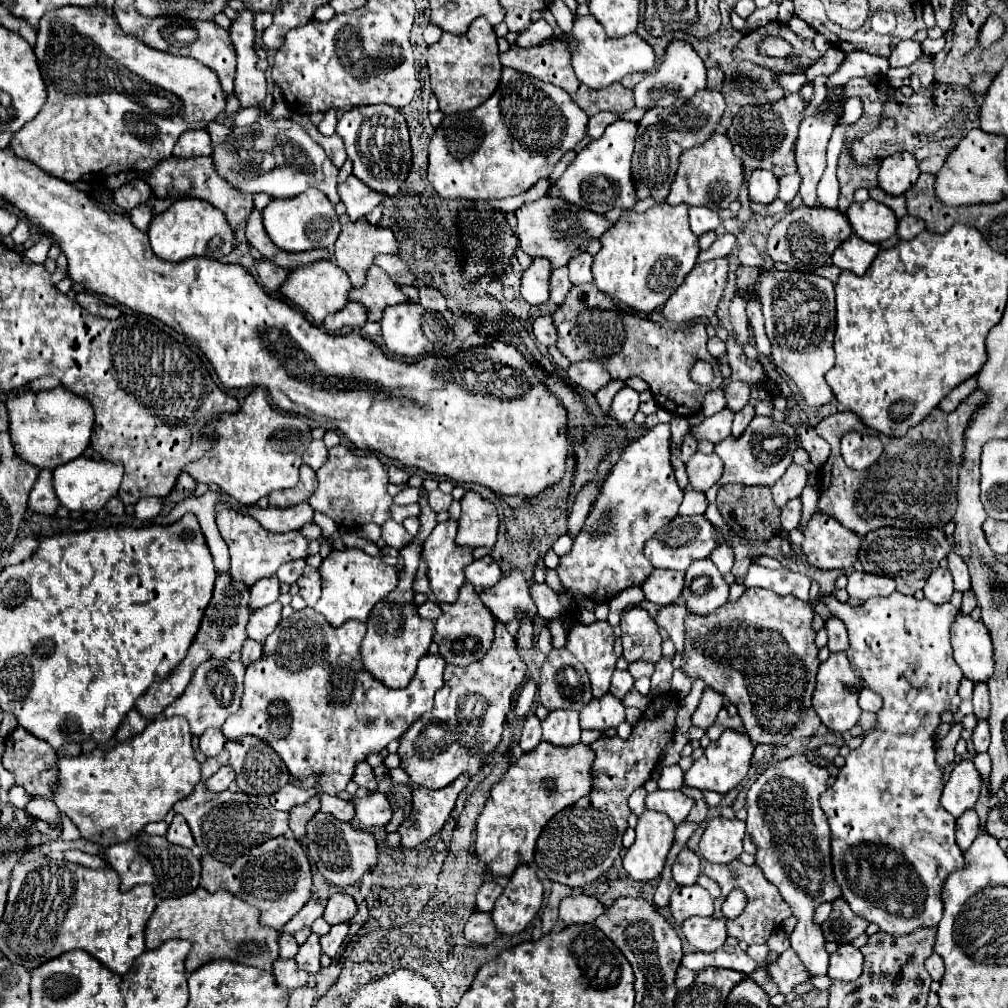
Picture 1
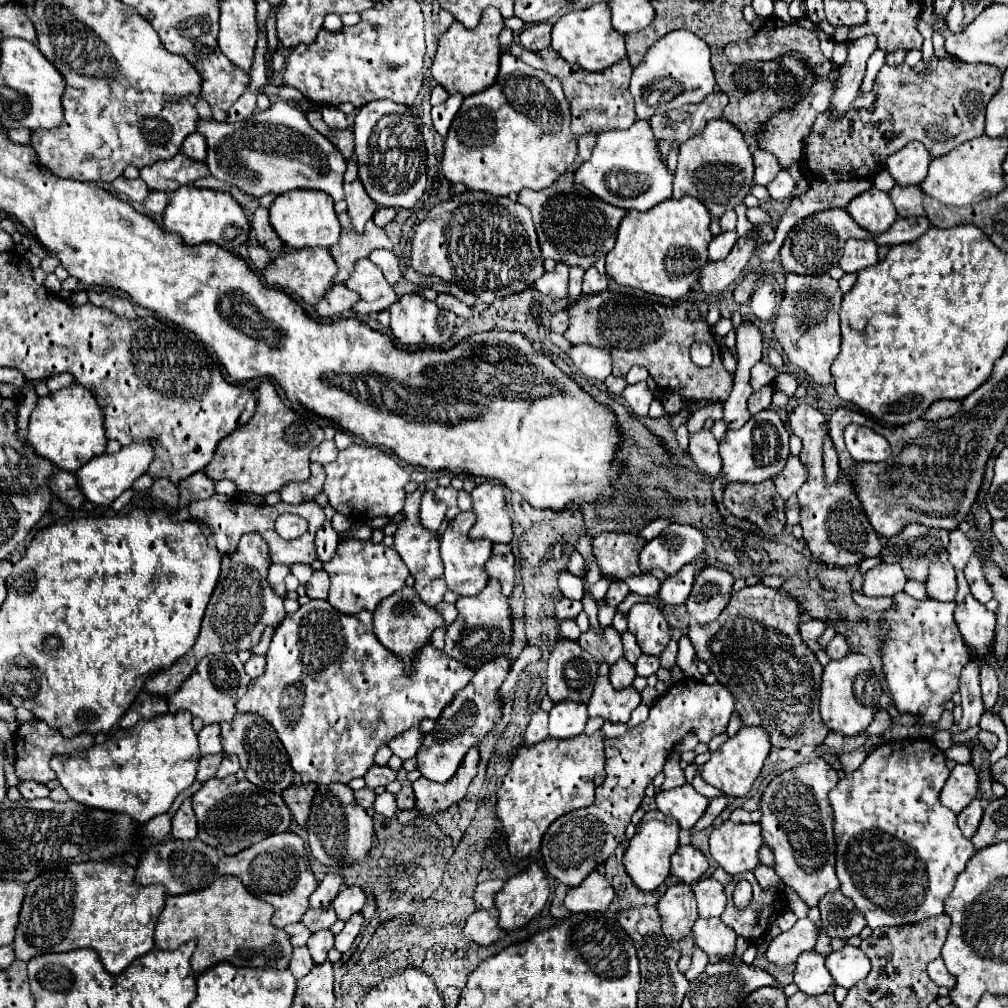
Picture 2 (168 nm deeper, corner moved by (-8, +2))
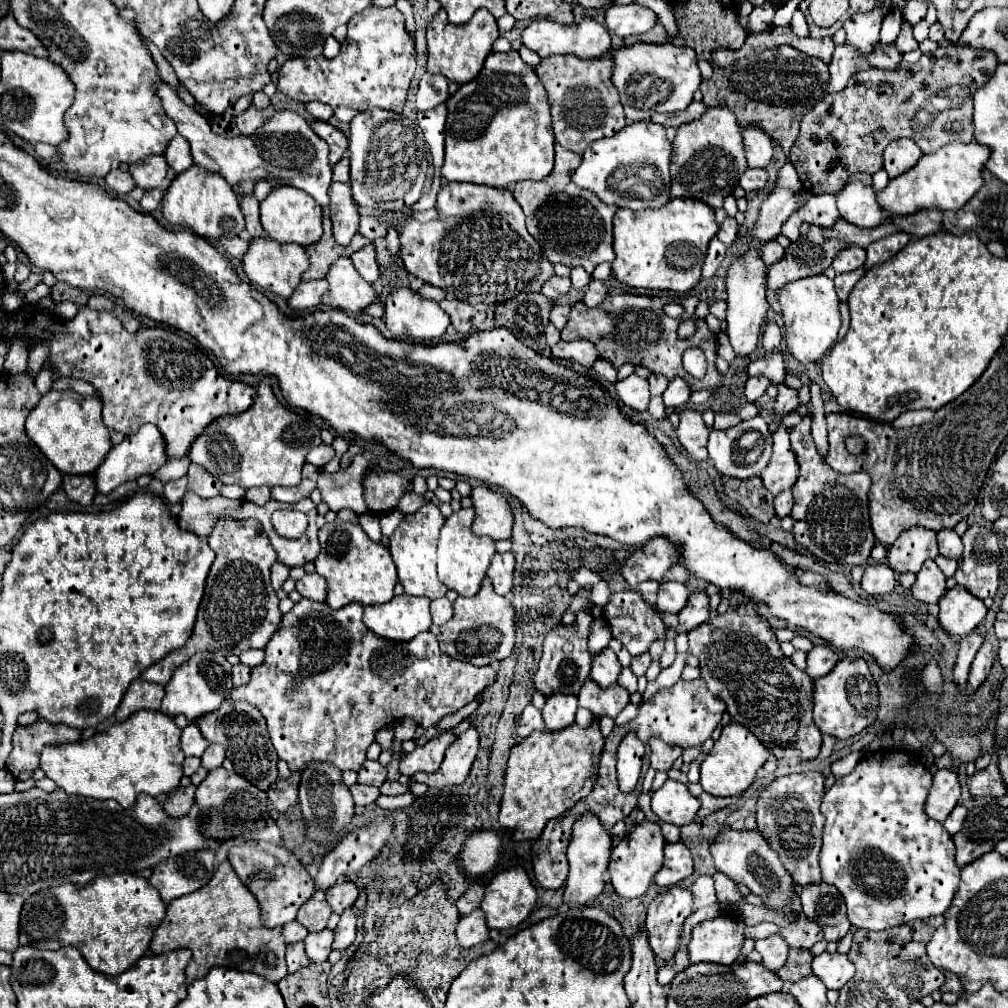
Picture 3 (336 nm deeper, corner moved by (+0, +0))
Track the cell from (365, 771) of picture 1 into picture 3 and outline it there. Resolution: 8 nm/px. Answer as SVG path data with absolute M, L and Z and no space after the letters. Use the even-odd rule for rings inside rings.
M367 760L363 764L363 770L359 770L359 784L369 784L379 788L385 780L387 780L387 770L377 760Z

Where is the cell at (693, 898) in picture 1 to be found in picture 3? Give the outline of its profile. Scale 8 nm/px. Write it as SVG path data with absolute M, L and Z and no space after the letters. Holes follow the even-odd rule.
M699 876L695 880L695 884L691 886L691 892L693 892L695 908L703 908L703 906L709 906L709 904L717 902L715 888L713 888L713 878L711 876Z

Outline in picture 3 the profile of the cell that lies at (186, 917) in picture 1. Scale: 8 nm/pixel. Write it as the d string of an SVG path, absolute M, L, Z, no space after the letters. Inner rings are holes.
M223 860L207 886L183 898L175 898L167 906L163 924L155 930L151 940L151 952L165 954L177 948L189 948L193 958L185 968L187 980L203 978L213 966L223 966L239 972L259 974L269 982L279 982L287 974L287 944L281 928L265 928L259 916L261 910L255 896L247 890L247 886L243 886L229 860Z

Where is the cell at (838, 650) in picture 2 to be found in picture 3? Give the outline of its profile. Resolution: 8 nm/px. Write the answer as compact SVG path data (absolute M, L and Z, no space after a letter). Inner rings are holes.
M815 646L811 652L807 652L807 676L811 680L817 680L825 676L833 666L839 662L839 654L831 646Z

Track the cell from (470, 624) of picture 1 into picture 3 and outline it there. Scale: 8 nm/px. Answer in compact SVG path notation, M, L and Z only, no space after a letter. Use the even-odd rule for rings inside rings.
M489 578L481 582L481 590L475 596L471 598L459 596L453 608L455 608L453 618L441 626L439 634L439 646L445 654L463 662L471 662L475 666L485 666L495 660L505 660L513 652L515 610L505 596L495 594Z

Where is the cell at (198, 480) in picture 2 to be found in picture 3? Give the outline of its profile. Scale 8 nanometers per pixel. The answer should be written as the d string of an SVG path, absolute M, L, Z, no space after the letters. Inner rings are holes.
M191 464L189 466L189 490L193 490L195 494L199 494L201 498L213 498L213 496L219 496L223 484L207 474L207 470Z

